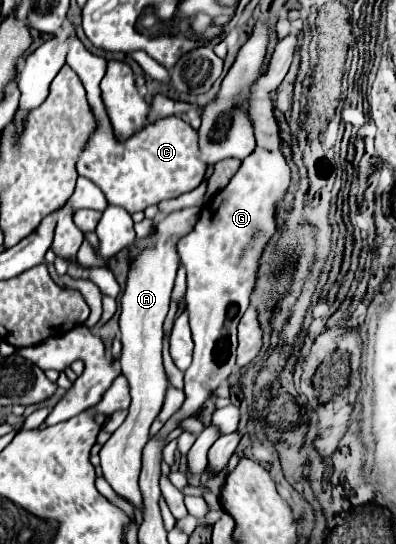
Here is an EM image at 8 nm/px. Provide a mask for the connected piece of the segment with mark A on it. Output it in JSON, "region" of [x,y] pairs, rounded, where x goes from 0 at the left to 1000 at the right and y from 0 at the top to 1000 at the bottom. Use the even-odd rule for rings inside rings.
{"region":[[[399,450],[359,461],[328,502],[323,520],[308,539],[308,575],[303,575],[303,627],[308,627],[308,689],[328,704],[328,759],[308,785],[298,785],[283,803],[263,814],[253,829],[258,844],[258,877],[278,888],[278,895],[333,921],[354,936],[354,895],[348,877],[359,862],[359,825],[379,807],[379,781],[399,767],[414,726],[424,715],[424,693],[409,671],[409,594],[424,579],[429,539],[439,528],[449,498],[449,465],[444,450]]]}

